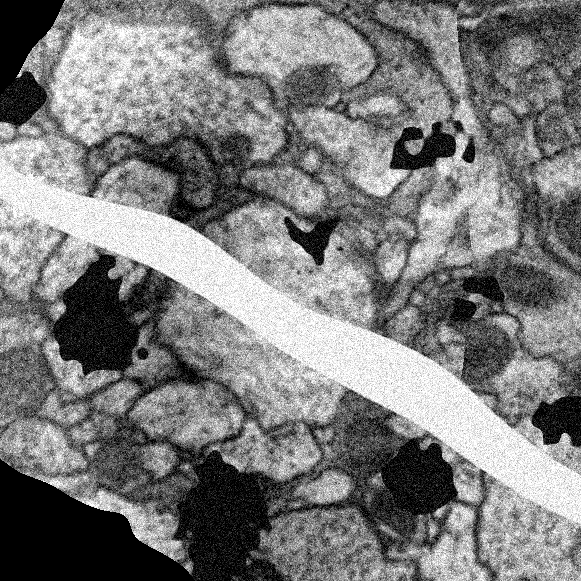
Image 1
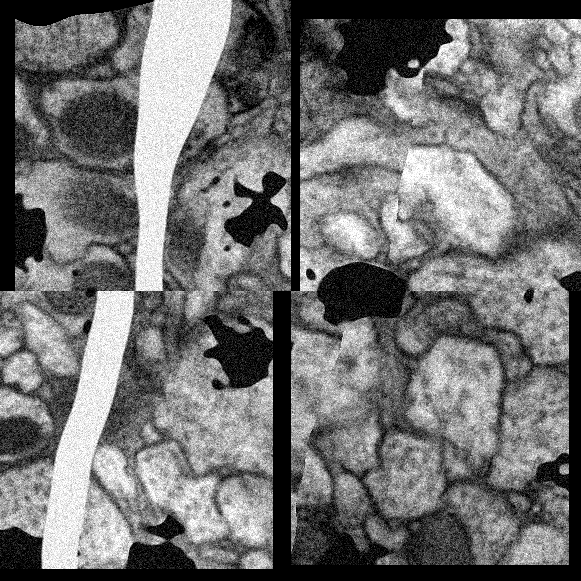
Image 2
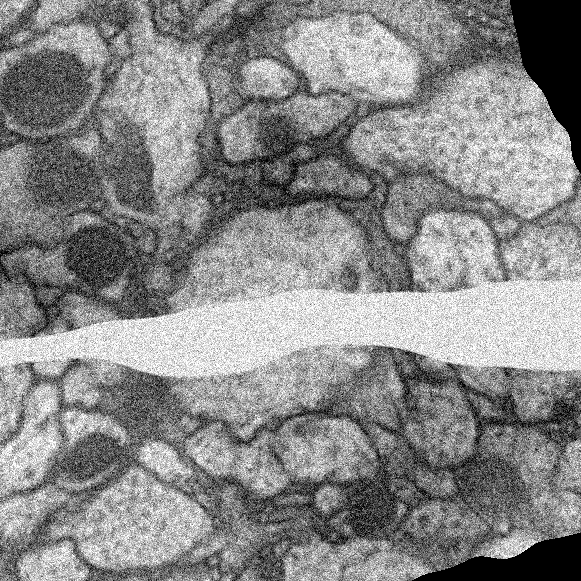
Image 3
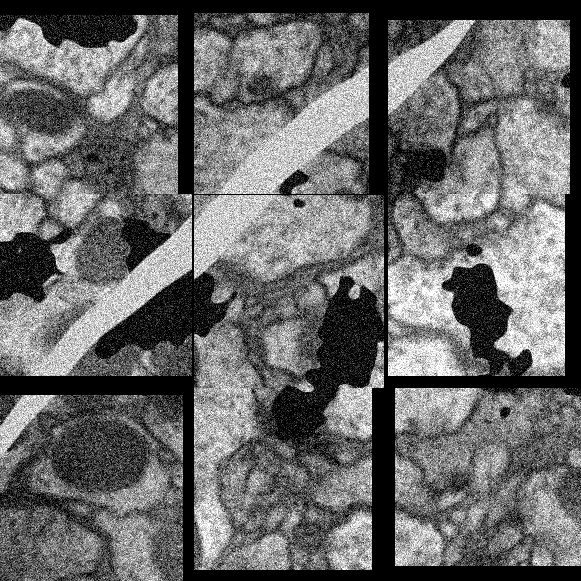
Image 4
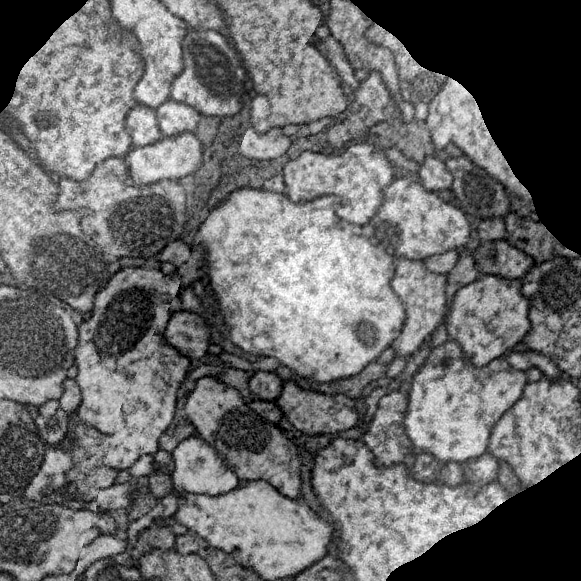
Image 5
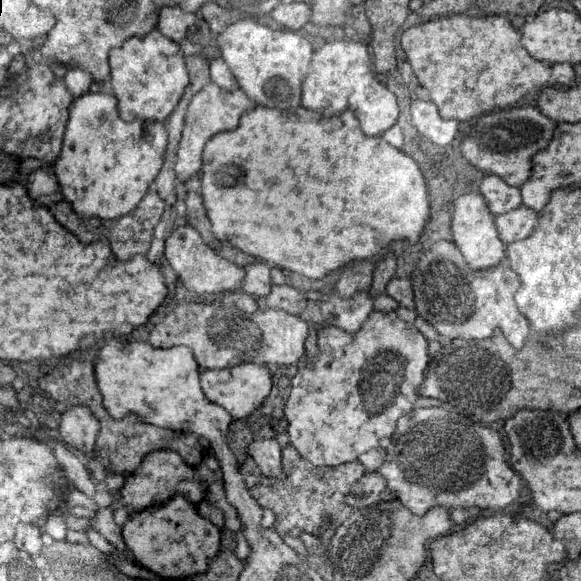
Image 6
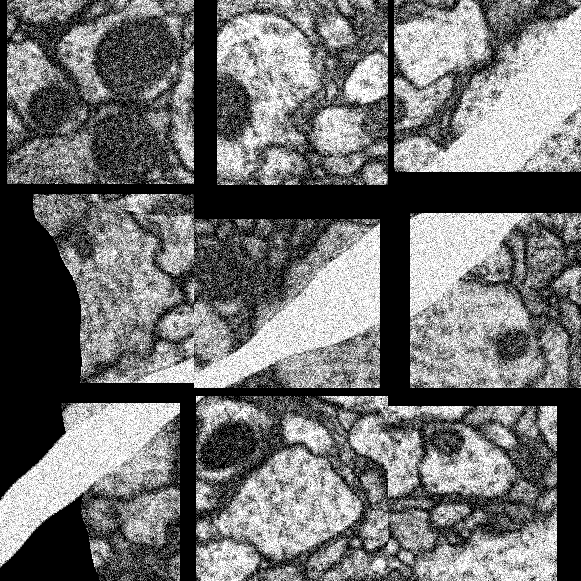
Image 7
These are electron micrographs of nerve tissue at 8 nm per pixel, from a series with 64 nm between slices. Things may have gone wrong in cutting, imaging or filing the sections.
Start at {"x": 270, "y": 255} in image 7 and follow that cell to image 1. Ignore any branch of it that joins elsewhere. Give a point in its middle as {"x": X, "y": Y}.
{"x": 402, "y": 329}

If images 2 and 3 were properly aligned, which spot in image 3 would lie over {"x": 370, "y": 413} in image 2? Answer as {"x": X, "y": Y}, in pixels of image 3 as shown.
{"x": 388, "y": 368}

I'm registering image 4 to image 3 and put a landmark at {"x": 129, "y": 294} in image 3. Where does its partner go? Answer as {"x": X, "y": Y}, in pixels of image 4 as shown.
{"x": 126, "y": 197}

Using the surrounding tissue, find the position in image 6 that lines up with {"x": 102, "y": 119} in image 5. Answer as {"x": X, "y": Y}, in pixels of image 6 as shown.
{"x": 545, "y": 249}

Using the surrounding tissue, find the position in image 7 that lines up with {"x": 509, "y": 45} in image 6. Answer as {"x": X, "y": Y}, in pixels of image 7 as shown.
{"x": 264, "y": 539}

